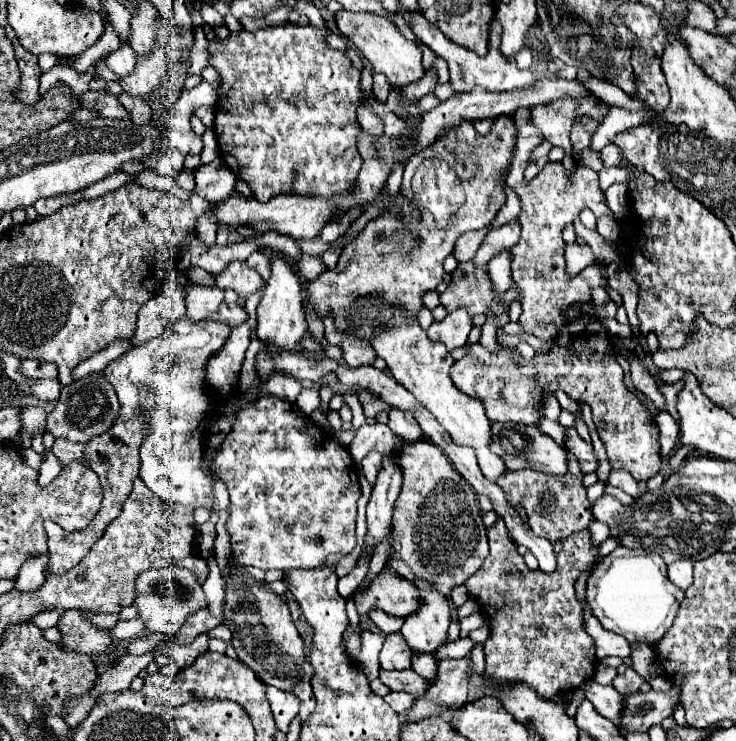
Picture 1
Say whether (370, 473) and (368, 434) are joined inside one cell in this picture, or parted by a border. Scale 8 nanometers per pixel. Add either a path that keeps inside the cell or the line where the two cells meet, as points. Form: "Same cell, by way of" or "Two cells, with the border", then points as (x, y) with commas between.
Two cells, with the border (361, 464), (363, 457), (365, 457), (365, 455), (367, 453), (370, 453), (371, 451), (379, 451), (379, 453), (382, 453), (384, 456)

